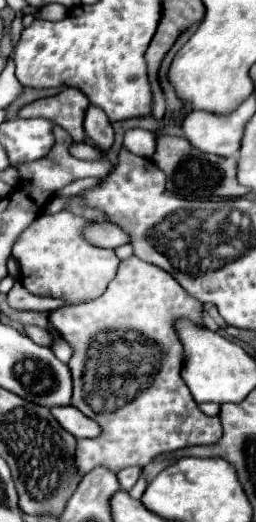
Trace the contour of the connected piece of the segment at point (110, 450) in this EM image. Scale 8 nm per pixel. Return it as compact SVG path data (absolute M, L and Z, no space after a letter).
M130 257L120 263L118 275L110 281L100 299L62 307L48 315L50 323L74 347L74 355L68 363L74 379L72 405L86 417L96 419L102 427L100 437L78 441L76 467L80 475L100 465L108 467L114 473L132 465L144 467L160 453L170 453L190 445L216 443L222 437L220 417L208 417L198 409L198 403L190 395L180 375L184 351L176 335L176 321L188 319L198 327L206 327L202 313L204 305L198 299L190 297L170 273L138 257Z

